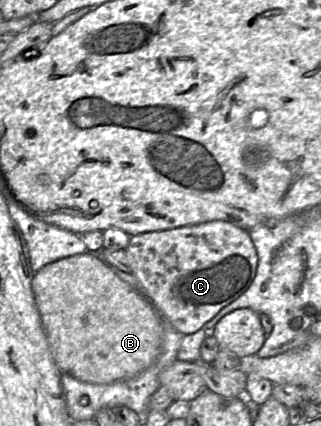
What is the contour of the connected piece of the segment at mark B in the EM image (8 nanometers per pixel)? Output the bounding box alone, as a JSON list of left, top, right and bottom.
[32,254,163,384]

